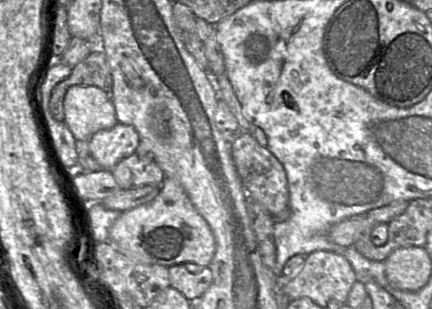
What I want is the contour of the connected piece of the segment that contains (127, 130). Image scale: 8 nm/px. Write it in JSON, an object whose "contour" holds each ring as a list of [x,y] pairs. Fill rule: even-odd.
{"contour":[[[118,122],[113,128],[100,130],[89,139],[89,154],[104,170],[135,153],[141,138],[131,125]]]}

